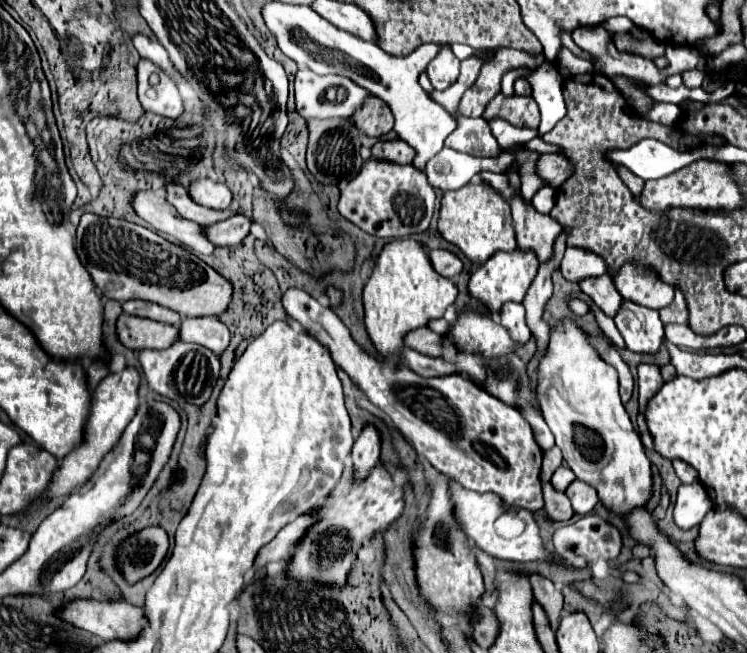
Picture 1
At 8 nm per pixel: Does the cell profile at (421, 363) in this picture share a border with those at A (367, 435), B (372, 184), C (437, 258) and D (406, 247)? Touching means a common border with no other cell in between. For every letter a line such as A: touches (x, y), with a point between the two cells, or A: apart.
A: apart
B: apart
C: apart
D: touches (402, 355)

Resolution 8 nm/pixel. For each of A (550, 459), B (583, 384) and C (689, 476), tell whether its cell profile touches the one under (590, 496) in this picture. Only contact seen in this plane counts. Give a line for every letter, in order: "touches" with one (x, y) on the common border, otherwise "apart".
A: apart
B: touches (591, 486)
C: apart

